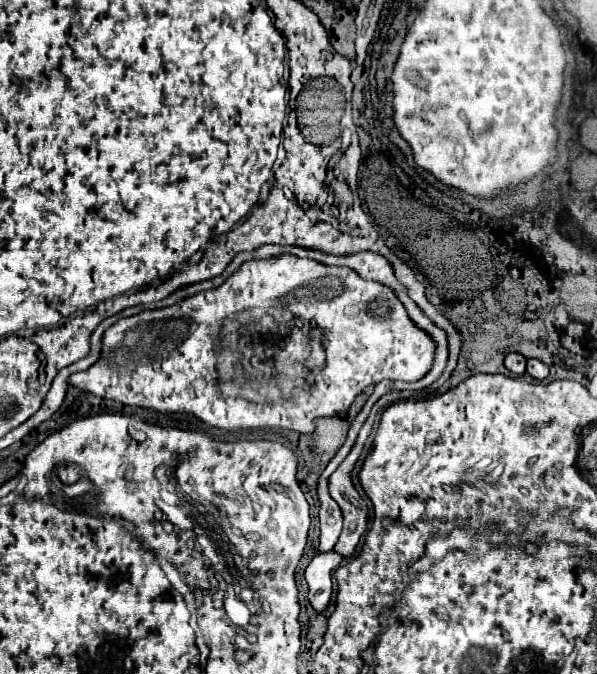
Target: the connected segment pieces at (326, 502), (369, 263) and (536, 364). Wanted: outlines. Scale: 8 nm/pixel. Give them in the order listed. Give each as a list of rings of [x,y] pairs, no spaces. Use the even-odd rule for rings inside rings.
[[[334,456],[326,468],[322,470],[318,478],[318,500],[320,500],[320,544],[318,552],[330,552],[334,544],[338,542],[338,536],[342,532],[342,512],[338,510],[338,504],[330,498],[326,486],[328,486],[328,476],[332,470],[338,468],[338,456]]]
[[[364,252],[364,254],[350,254],[348,258],[338,258],[338,256],[328,256],[328,254],[312,254],[310,258],[318,258],[318,262],[322,262],[324,266],[348,266],[352,268],[360,278],[364,280],[372,280],[372,282],[380,282],[388,288],[392,288],[394,294],[402,292],[402,284],[396,280],[394,270],[390,266],[390,262],[386,262],[386,258],[374,254],[374,252]]]
[[[528,360],[526,364],[526,372],[534,378],[534,380],[544,380],[548,376],[548,366],[540,360]]]

